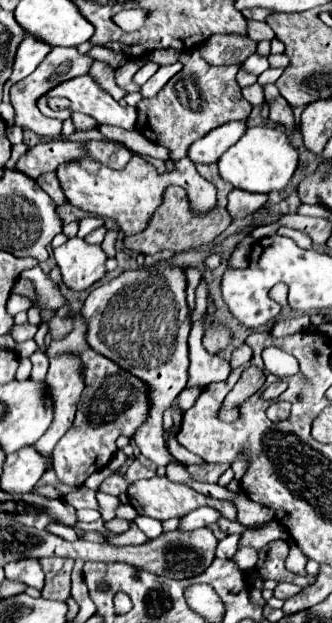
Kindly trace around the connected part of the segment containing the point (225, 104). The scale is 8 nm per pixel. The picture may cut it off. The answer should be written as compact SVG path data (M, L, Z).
M196 48L182 52L182 70L168 80L168 84L148 100L138 104L138 132L150 142L170 150L170 160L182 160L188 156L188 148L210 130L230 120L246 120L252 104L240 94L236 84L238 66L210 66Z

